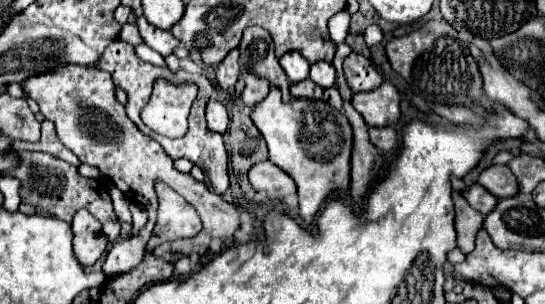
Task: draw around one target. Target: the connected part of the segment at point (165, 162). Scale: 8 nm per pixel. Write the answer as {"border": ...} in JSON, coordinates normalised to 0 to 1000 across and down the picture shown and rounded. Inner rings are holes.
{"border":[[[125,217],[106,237],[88,237],[73,243],[62,257],[51,257],[40,270],[44,309],[51,322],[62,322],[73,349],[73,368],[103,408],[106,454],[117,480],[125,480],[154,539],[176,546],[187,559],[191,579],[198,579],[235,651],[239,664],[261,671],[272,691],[272,730],[268,743],[239,783],[224,783],[209,796],[209,809],[198,822],[194,855],[187,868],[187,895],[194,908],[202,901],[220,901],[235,895],[239,882],[253,875],[264,849],[264,816],[275,789],[275,763],[286,737],[286,684],[290,684],[290,651],[283,638],[283,592],[305,599],[316,625],[323,625],[330,645],[338,645],[360,697],[367,697],[374,750],[356,776],[356,783],[334,783],[334,789],[316,789],[301,796],[283,816],[283,836],[308,855],[323,862],[327,849],[349,836],[349,829],[374,829],[385,803],[389,783],[422,783],[437,743],[440,743],[440,704],[437,691],[407,658],[407,645],[396,645],[385,632],[371,599],[360,599],[349,572],[334,572],[316,546],[316,520],[301,507],[297,480],[261,441],[250,408],[231,382],[231,362],[224,342],[217,342],[209,316],[209,276],[206,257],[180,230],[180,224],[150,224],[150,217]]]}

